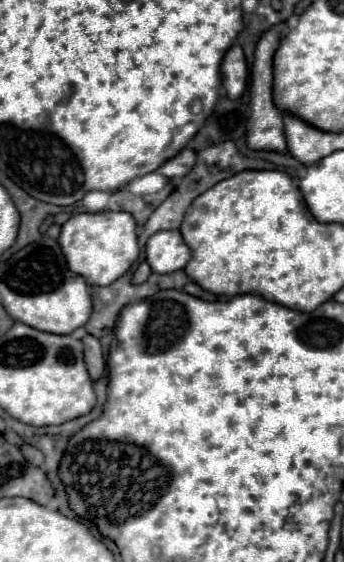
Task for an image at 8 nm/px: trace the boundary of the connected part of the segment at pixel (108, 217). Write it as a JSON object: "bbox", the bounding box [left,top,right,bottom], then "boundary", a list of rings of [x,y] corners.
{"bbox":[59,211,139,285],"boundary":[[[127,211],[77,213],[61,227],[59,243],[69,269],[83,275],[89,285],[111,285],[115,279],[125,275],[139,257],[137,223]]]}

